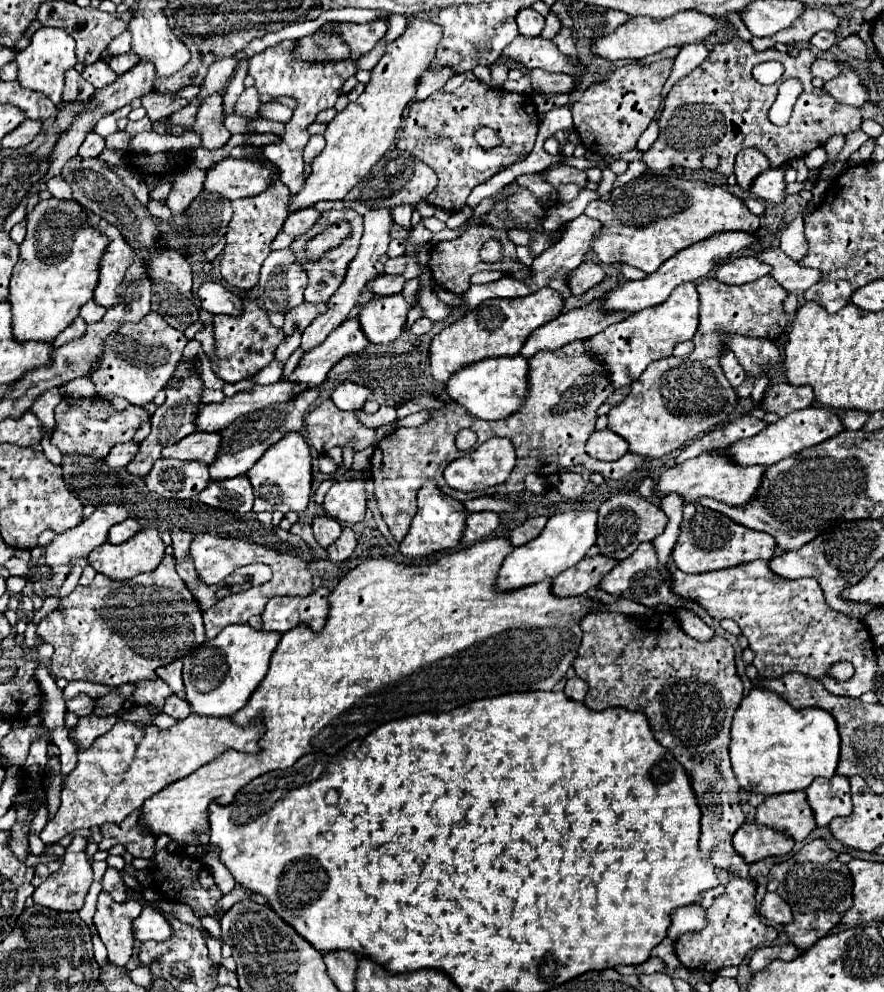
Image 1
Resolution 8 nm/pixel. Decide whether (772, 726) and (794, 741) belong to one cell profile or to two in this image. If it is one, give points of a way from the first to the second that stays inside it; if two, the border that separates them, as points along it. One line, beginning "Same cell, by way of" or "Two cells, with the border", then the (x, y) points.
Same cell, by way of (782, 734)

